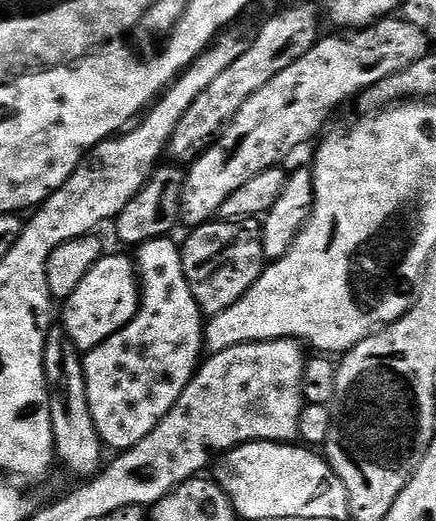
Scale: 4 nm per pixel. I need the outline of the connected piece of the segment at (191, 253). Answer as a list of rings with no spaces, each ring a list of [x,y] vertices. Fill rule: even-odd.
[[[211,221],[193,228],[189,234],[186,243],[181,244],[181,249],[184,277],[188,277],[192,297],[196,297],[196,305],[200,305],[203,316],[224,313],[224,309],[236,305],[236,301],[240,301],[240,297],[244,297],[244,293],[248,293],[248,289],[256,285],[267,266],[268,260],[262,244],[262,228],[254,221]]]

